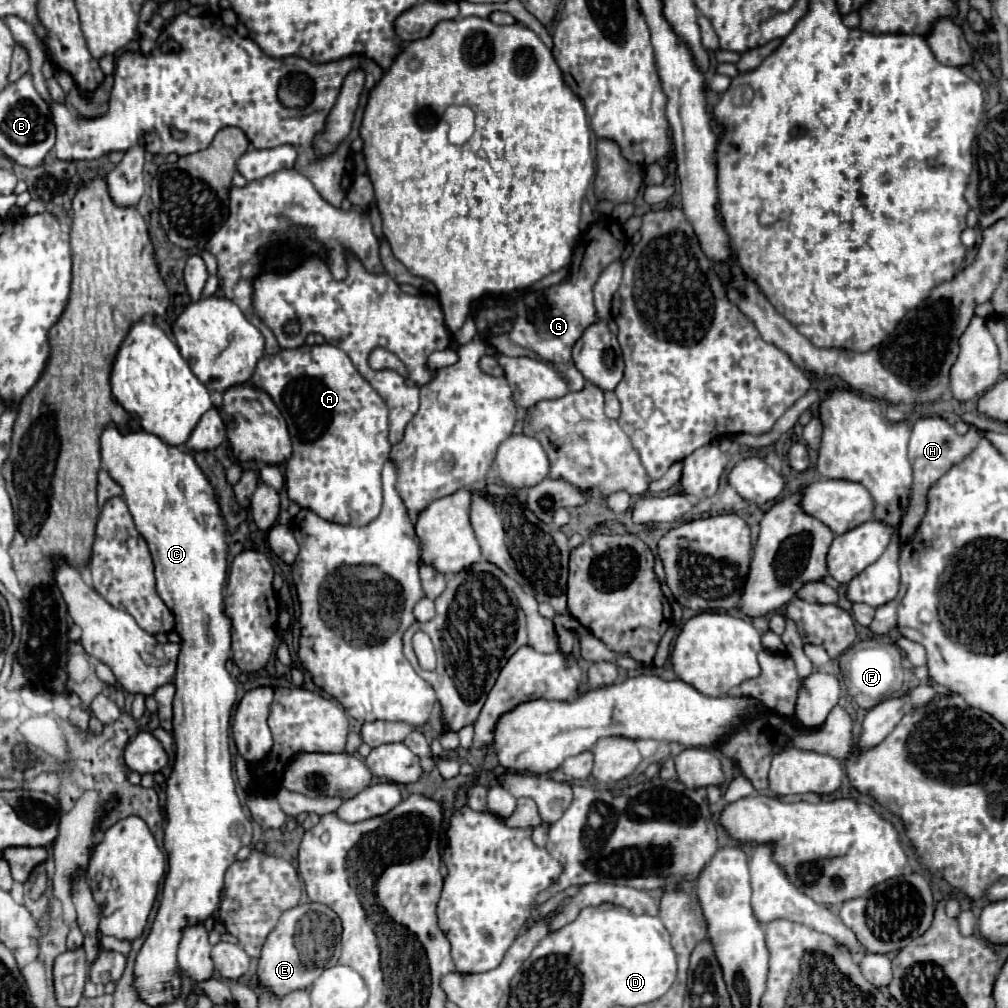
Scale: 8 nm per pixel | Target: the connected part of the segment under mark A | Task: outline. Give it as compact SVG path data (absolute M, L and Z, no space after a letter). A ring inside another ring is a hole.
M330 343L284 349L276 355L262 357L250 383L272 397L288 423L294 447L294 453L286 463L288 497L300 507L308 507L322 519L334 523L364 525L376 519L382 507L380 473L390 455L388 407L372 385L360 377L348 355Z

